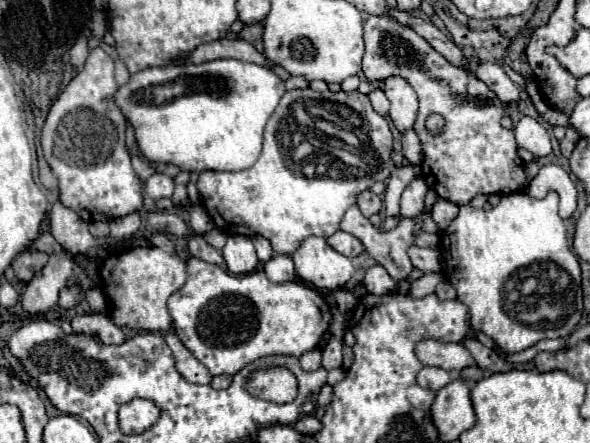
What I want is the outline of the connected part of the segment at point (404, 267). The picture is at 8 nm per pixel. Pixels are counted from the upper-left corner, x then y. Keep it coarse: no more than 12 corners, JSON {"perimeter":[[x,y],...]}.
{"perimeter":[[354,205],[340,229],[362,241],[392,279],[408,279],[414,267],[406,251],[414,221],[382,231]]}

